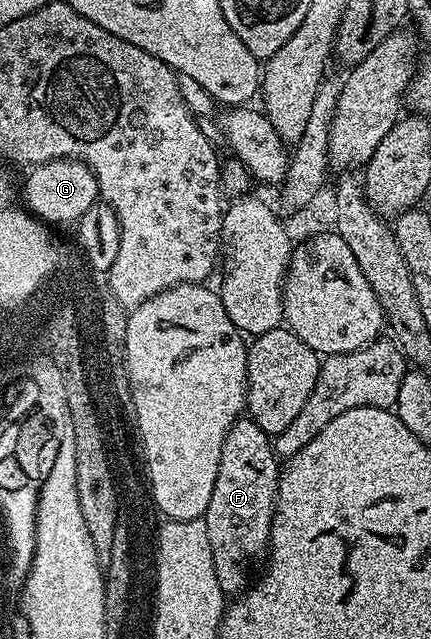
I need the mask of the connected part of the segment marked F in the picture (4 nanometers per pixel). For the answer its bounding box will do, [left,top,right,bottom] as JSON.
[204,418,280,593]

